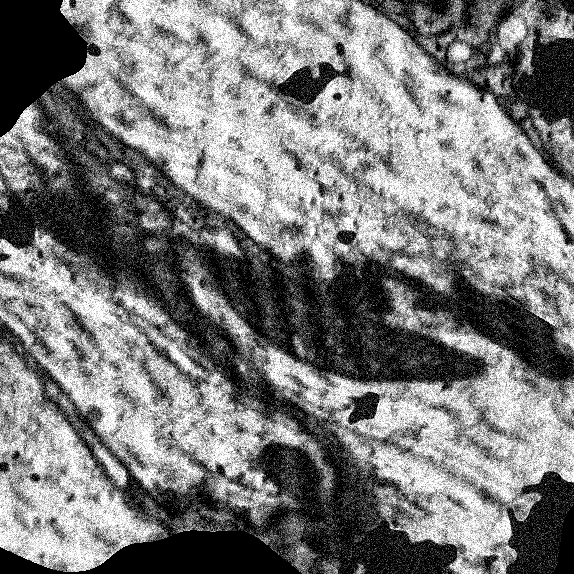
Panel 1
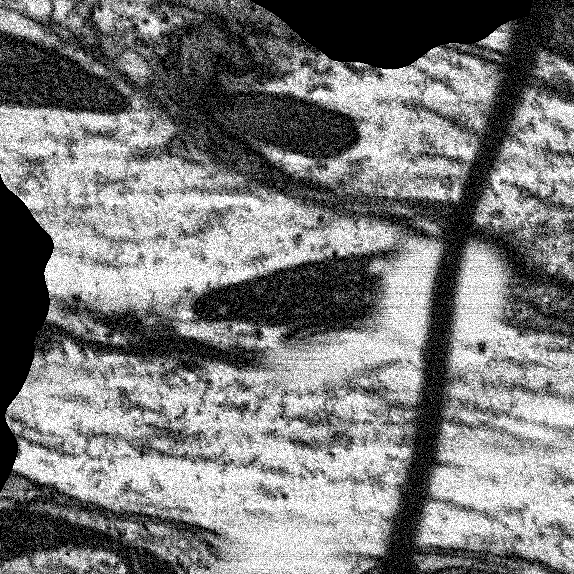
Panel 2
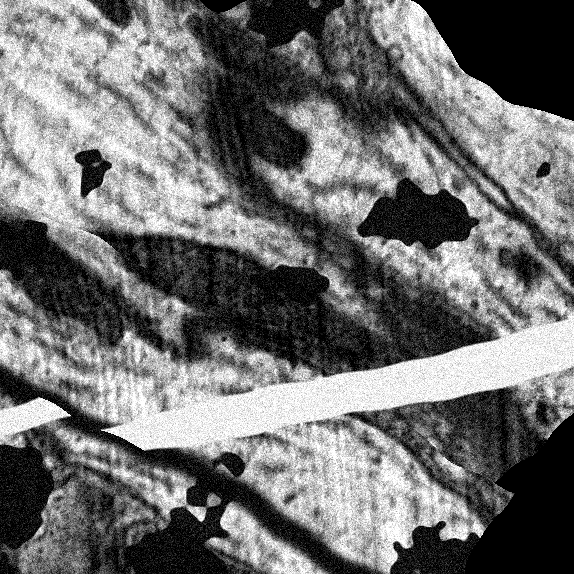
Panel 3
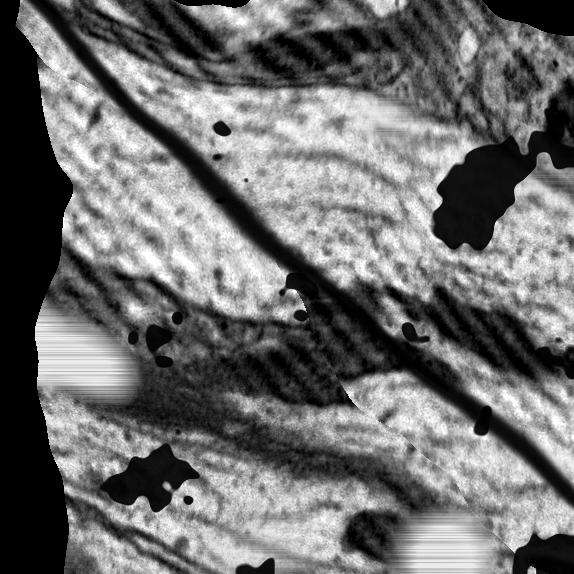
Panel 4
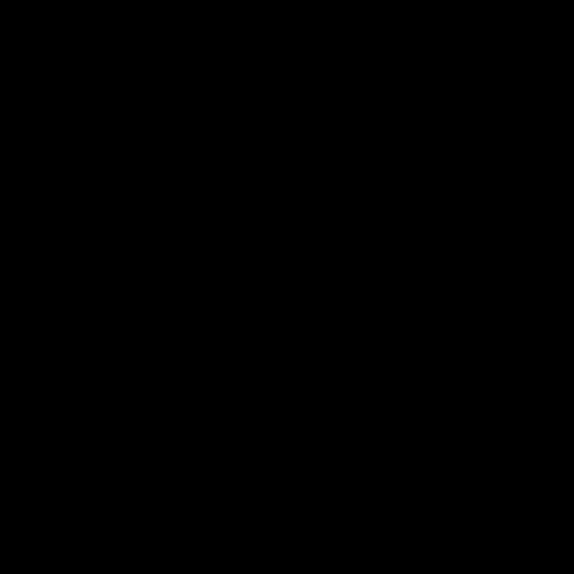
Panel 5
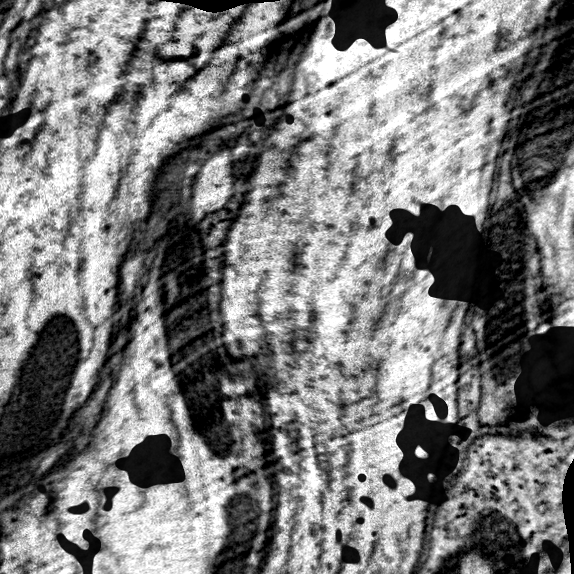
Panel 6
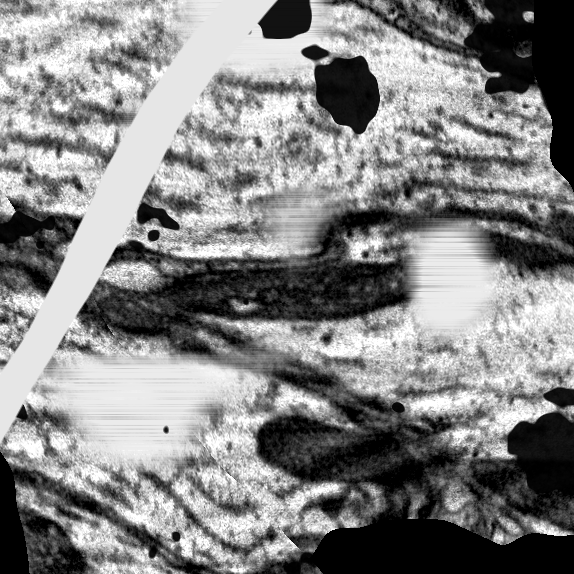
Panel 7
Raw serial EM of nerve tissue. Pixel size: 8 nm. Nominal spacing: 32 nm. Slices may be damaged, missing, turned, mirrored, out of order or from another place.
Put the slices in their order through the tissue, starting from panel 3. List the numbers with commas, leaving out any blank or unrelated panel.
3, 4, 1, 2, 7, 6

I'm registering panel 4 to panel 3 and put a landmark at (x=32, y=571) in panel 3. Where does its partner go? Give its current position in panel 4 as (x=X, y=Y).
(x=458, y=2)

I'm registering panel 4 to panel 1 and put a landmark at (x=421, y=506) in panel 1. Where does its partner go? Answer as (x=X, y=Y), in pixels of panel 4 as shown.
(x=510, y=511)

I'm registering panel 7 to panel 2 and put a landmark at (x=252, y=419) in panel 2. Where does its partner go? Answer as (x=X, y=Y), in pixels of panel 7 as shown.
(x=367, y=152)

